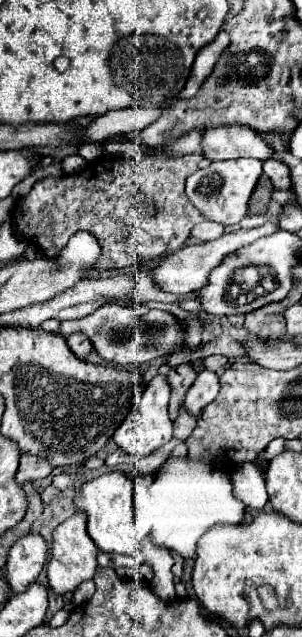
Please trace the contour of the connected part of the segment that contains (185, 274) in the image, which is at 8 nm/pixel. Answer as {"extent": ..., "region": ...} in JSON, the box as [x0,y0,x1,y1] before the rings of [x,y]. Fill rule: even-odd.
{"extent":[153,214,281,294],"region":[[[281,214],[275,216],[273,220],[269,220],[267,224],[257,226],[257,228],[251,228],[251,230],[237,230],[237,232],[231,232],[231,234],[223,234],[221,238],[217,238],[217,240],[213,240],[213,242],[183,246],[183,248],[177,250],[175,254],[171,254],[171,256],[167,256],[167,258],[161,260],[161,264],[153,270],[153,280],[155,280],[155,284],[157,284],[161,290],[175,292],[175,294],[187,294],[187,292],[199,290],[201,286],[205,286],[209,274],[223,262],[225,256],[229,256],[233,250],[239,250],[241,246],[247,246],[249,242],[255,242],[255,240],[261,238],[261,236],[275,234],[275,232],[279,230],[279,220],[281,220]]]}

